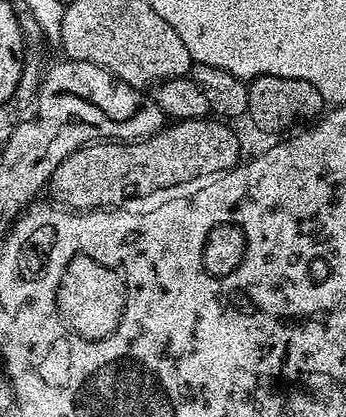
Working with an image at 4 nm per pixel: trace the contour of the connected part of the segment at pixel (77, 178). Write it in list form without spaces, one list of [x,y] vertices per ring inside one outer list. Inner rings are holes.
[[[215,117],[180,119],[148,139],[88,143],[57,165],[51,174],[50,198],[73,211],[98,211],[122,204],[119,203],[122,199],[134,195],[151,195],[154,191],[214,177],[241,162],[239,139],[231,127],[234,126]]]

